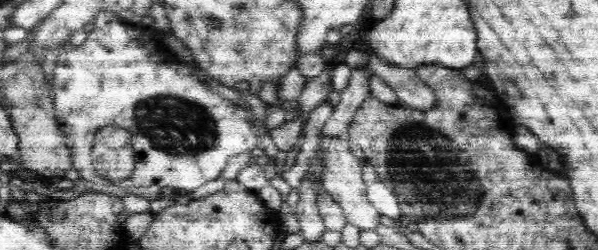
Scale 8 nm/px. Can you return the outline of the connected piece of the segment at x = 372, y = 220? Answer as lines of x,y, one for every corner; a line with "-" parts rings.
332,139
332,141
322,141
320,147
326,149
326,161
322,168
323,188
332,196
336,203
340,204
348,223
358,227
360,232
366,229
376,229
380,223
379,211
368,201
366,185
362,178
362,165
358,157
355,157
349,150
350,141
348,139

